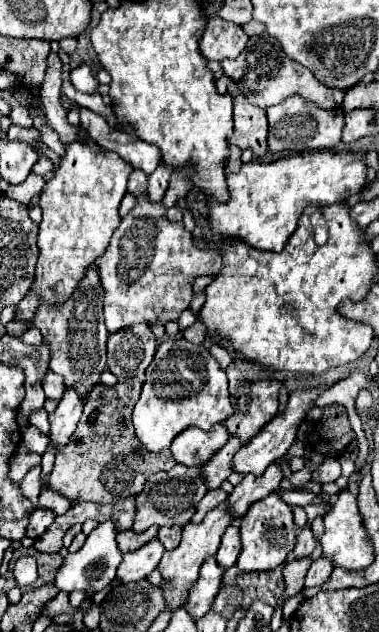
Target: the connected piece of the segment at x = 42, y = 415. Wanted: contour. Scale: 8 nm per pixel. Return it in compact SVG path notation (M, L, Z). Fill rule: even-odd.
M44 408L40 410L40 412L34 412L32 414L32 418L30 418L30 424L32 426L36 426L36 428L40 428L46 436L50 436L50 424L48 424L48 414L44 412Z

